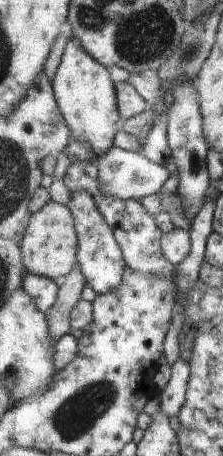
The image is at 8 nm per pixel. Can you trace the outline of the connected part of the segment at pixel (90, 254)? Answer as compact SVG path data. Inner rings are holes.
M78 190L78 192L72 193L72 206L69 206L69 208L73 211L77 220L80 239L78 264L88 278L88 285L97 295L108 294L108 292L116 290L118 286L122 286L122 282L126 282L128 262L124 258L124 250L116 239L114 230L108 225L105 216L99 210L94 196L86 190Z

